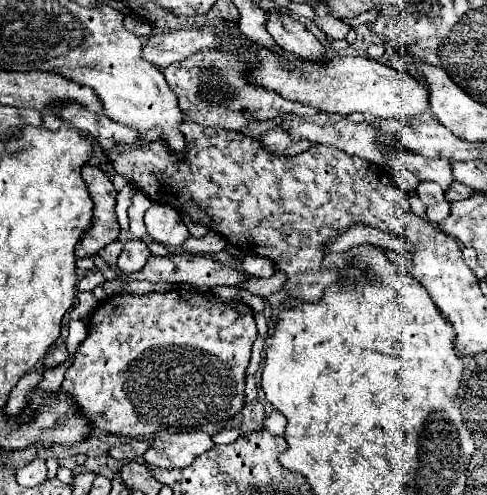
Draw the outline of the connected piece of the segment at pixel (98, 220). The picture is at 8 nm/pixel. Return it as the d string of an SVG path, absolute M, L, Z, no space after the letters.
M85 165L83 171L81 171L81 177L89 189L89 195L93 199L93 223L91 227L83 233L83 237L79 239L77 247L75 247L75 255L79 259L83 257L93 257L97 255L105 245L117 241L117 235L119 235L119 223L117 223L117 217L115 217L115 197L117 197L117 191L113 195L113 183L107 179L107 175L99 169L99 167L91 167L91 165Z

